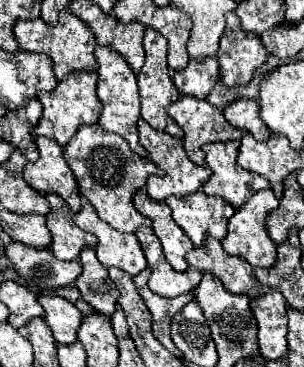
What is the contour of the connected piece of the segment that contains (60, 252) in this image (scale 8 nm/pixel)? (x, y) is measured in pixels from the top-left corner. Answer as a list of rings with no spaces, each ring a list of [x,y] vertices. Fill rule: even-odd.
[[[47,195],[47,201],[51,205],[51,211],[47,213],[47,227],[53,235],[51,251],[57,259],[79,259],[79,253],[85,247],[95,247],[97,239],[95,235],[75,227],[73,215],[67,207],[67,203],[57,195]]]

